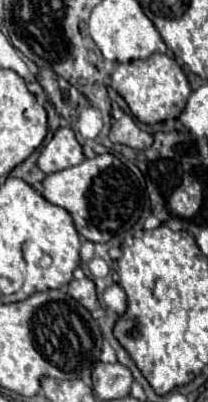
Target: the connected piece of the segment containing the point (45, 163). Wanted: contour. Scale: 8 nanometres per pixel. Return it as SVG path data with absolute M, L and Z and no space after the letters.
M61 127L53 135L53 139L43 147L37 165L43 173L49 175L49 173L79 165L83 159L85 159L85 155L83 155L79 141L75 139L73 129Z

